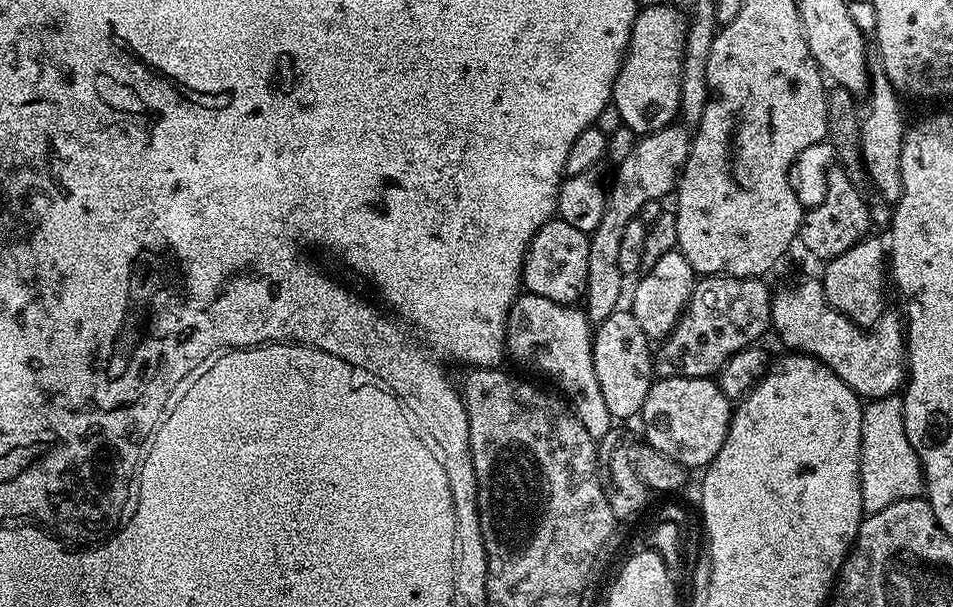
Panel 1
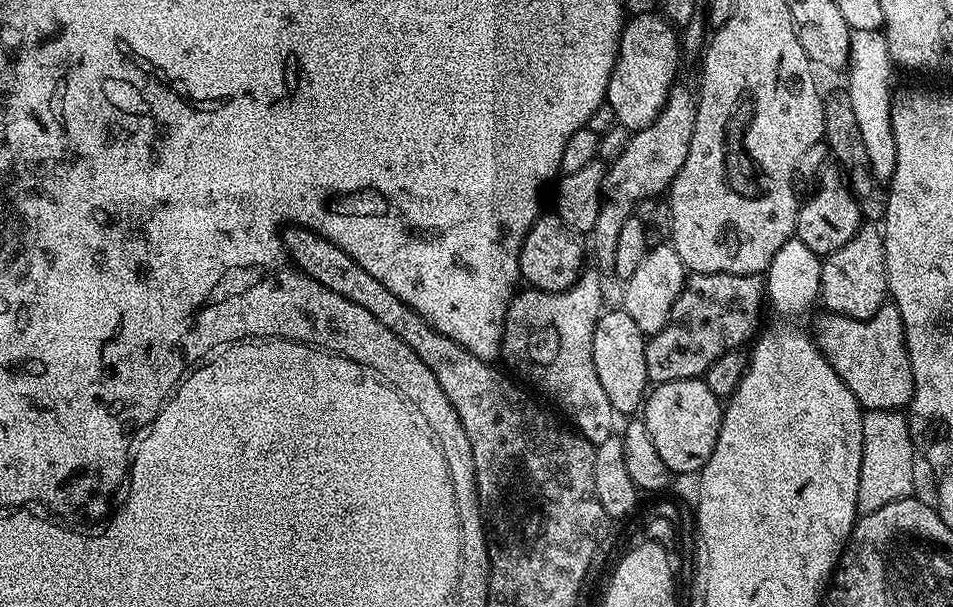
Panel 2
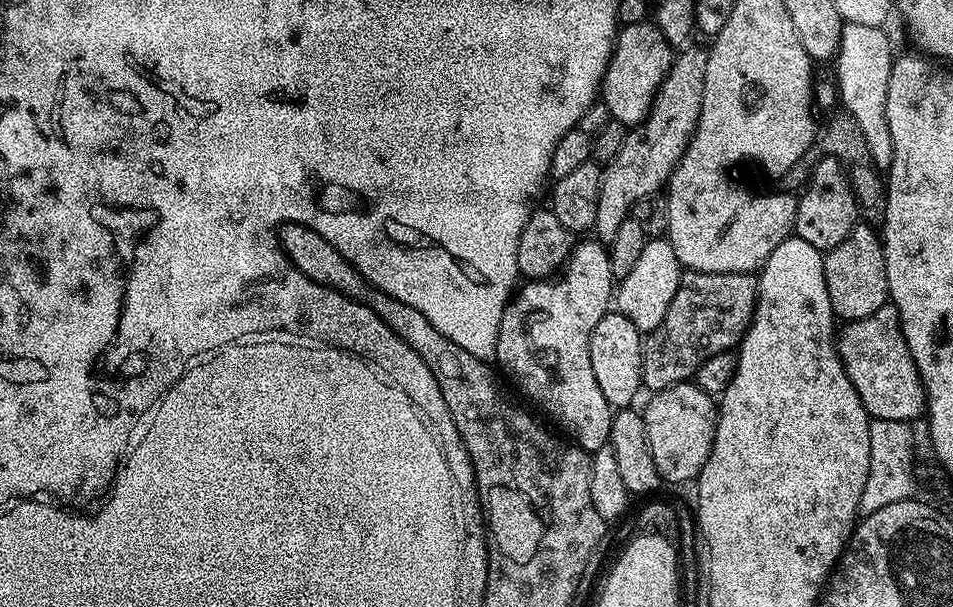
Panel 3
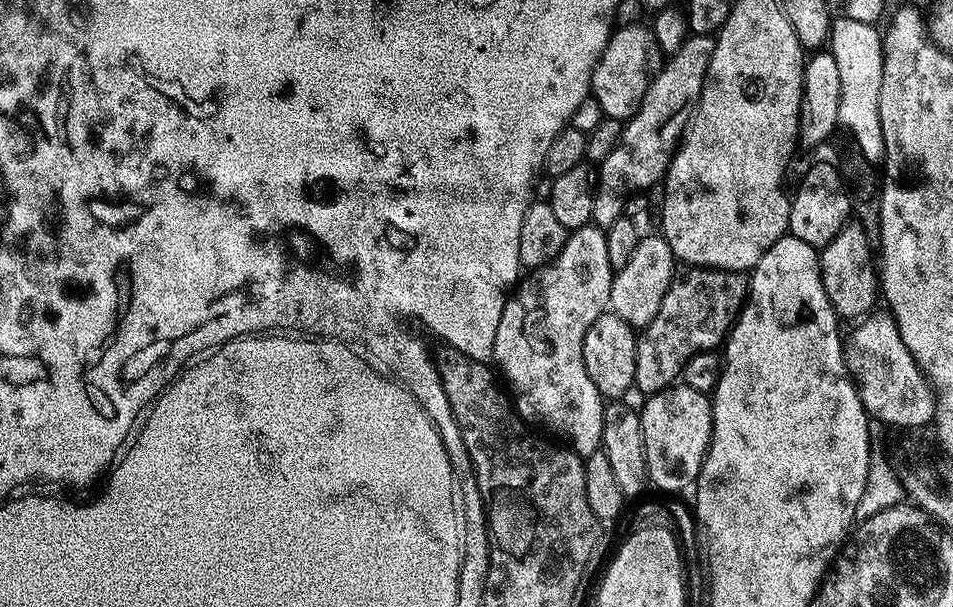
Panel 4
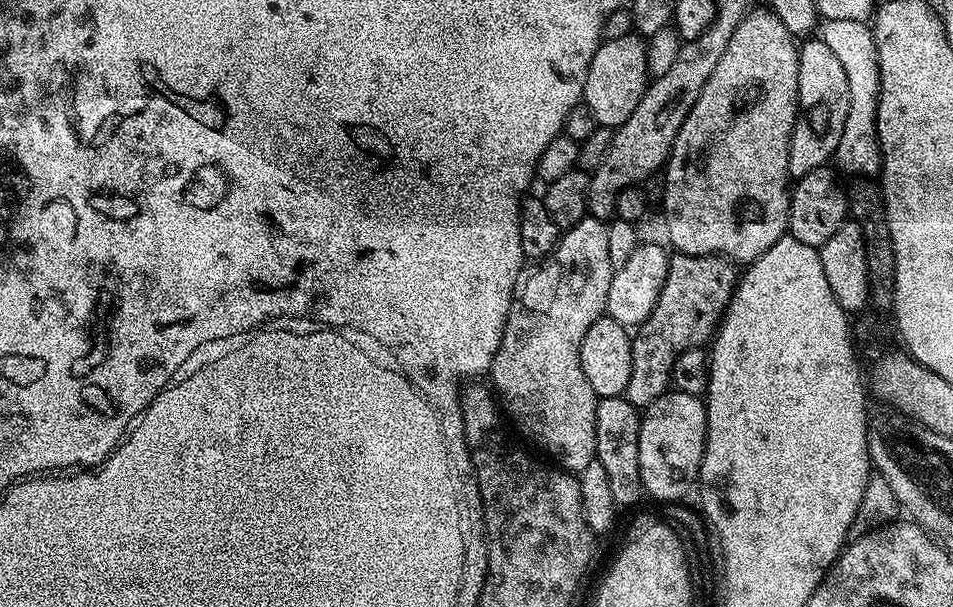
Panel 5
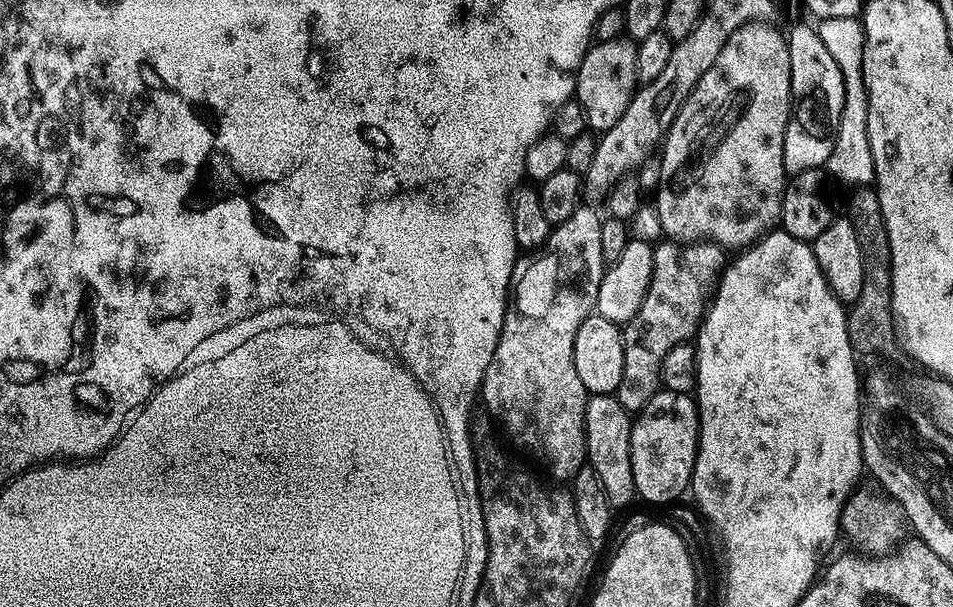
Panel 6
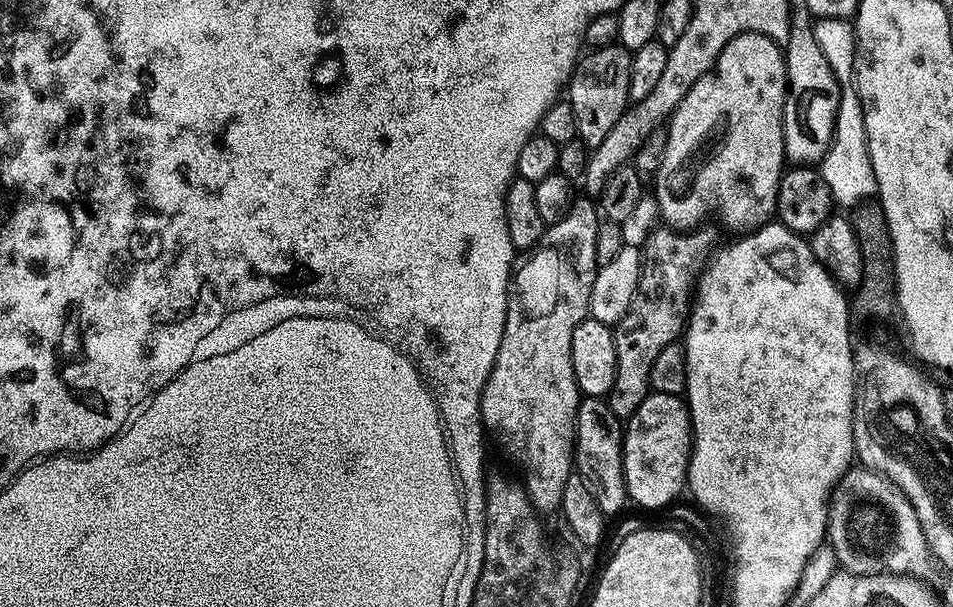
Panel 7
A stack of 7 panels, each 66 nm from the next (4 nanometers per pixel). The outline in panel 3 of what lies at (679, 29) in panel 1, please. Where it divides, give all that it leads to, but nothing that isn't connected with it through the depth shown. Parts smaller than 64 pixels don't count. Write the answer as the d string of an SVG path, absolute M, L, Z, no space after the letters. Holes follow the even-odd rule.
M643 20L623 25L616 33L612 57L600 81L599 95L608 107L609 117L629 126L641 124L652 108L660 83L672 69L673 59L674 49L662 38L662 30L658 30L655 23Z

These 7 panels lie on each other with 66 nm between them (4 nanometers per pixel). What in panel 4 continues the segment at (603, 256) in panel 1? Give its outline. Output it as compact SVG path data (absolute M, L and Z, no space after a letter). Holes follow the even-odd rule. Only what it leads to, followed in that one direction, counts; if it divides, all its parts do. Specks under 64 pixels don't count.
M689 35L687 42L673 56L667 57L668 65L653 75L638 110L624 124L618 146L610 150L606 159L599 161L592 211L592 223L596 227L606 230L624 215L629 197L643 193L652 184L663 181L672 155L676 153L676 145L684 135L684 128L700 100L715 49L716 41L712 36Z

